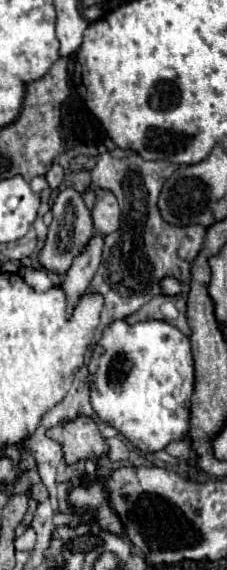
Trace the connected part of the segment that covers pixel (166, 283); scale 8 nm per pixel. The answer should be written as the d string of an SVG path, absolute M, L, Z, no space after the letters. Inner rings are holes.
M166 276L160 280L160 288L162 288L162 294L167 296L177 296L182 294L182 284L178 278L174 276Z

